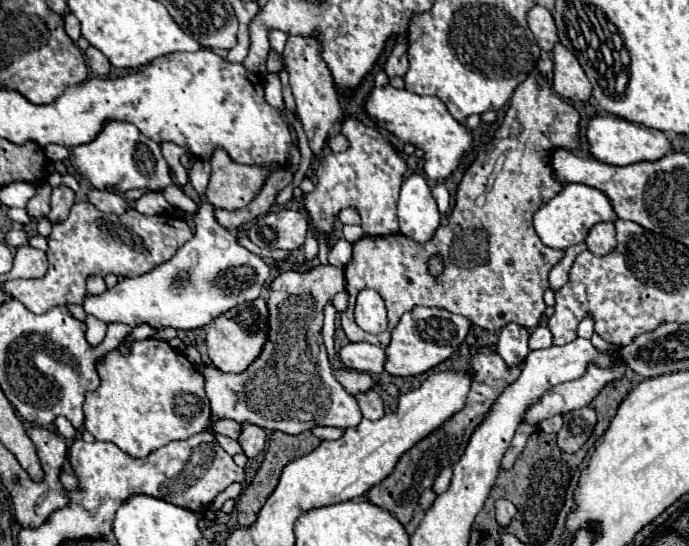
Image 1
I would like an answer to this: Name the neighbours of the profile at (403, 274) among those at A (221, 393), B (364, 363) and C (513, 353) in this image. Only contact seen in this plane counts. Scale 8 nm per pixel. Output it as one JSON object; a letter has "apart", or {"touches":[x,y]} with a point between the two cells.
{"A":{"touches":[345,278]},"B":{"touches":[367,342]},"C":{"touches":[517,324]}}

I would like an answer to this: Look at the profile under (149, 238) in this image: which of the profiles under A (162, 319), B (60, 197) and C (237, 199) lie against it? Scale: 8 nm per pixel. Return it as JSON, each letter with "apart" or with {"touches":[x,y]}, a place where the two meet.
{"A":{"touches":[162,262]},"B":{"touches":[67,215]},"C":"apart"}

